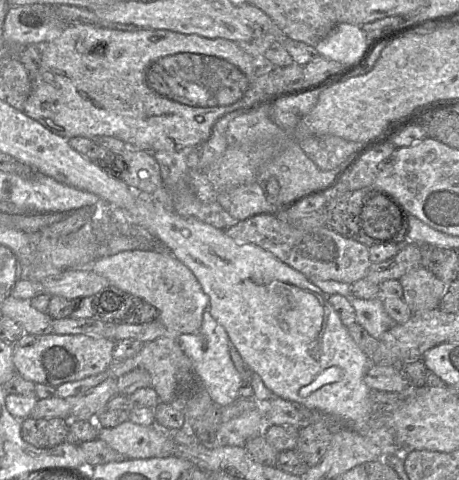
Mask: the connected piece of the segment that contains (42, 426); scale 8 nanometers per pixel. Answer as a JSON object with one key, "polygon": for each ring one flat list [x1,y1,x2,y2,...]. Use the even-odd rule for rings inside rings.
{"polygon":[[25,418,22,439,36,448,51,448,68,442,70,421,61,418]]}

